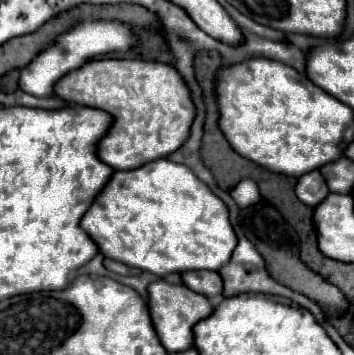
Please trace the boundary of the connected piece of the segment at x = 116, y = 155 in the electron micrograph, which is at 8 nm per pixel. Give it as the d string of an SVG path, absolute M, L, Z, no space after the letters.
M95 59L91 63L81 65L77 71L69 71L69 75L63 75L63 79L55 83L55 95L67 103L103 109L113 117L109 131L97 143L97 157L113 169L135 169L153 159L167 157L169 153L179 149L181 143L189 137L189 127L195 117L191 93L181 75L177 75L177 71L173 71L171 65L157 61Z

